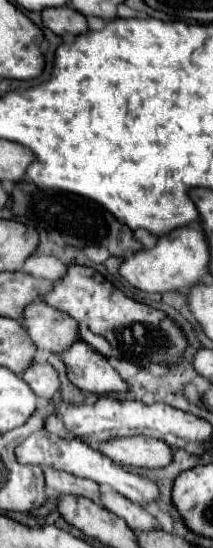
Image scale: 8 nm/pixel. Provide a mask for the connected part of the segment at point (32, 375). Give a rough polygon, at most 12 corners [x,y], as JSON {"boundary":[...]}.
{"boundary":[[31,363],[23,379],[37,397],[59,393],[57,371],[49,363]]}

